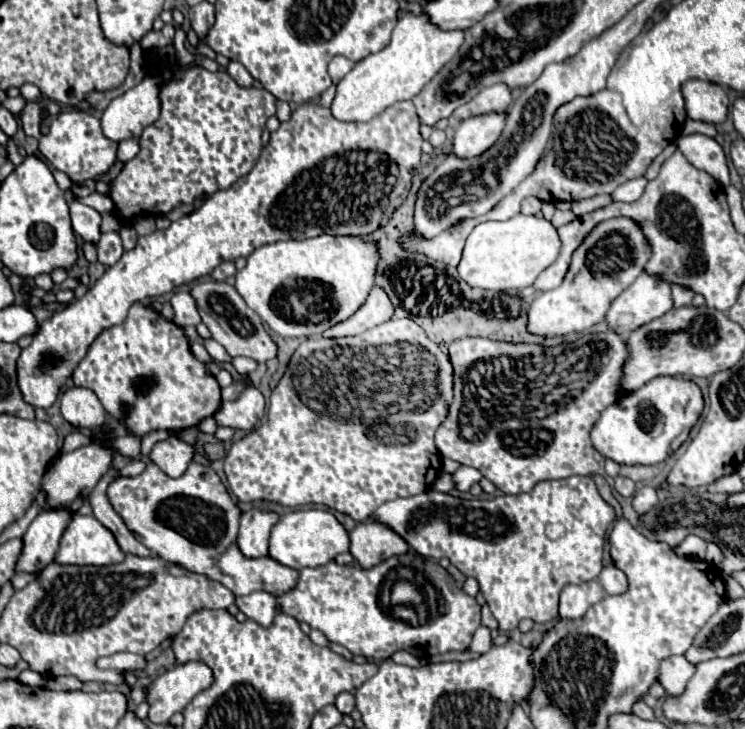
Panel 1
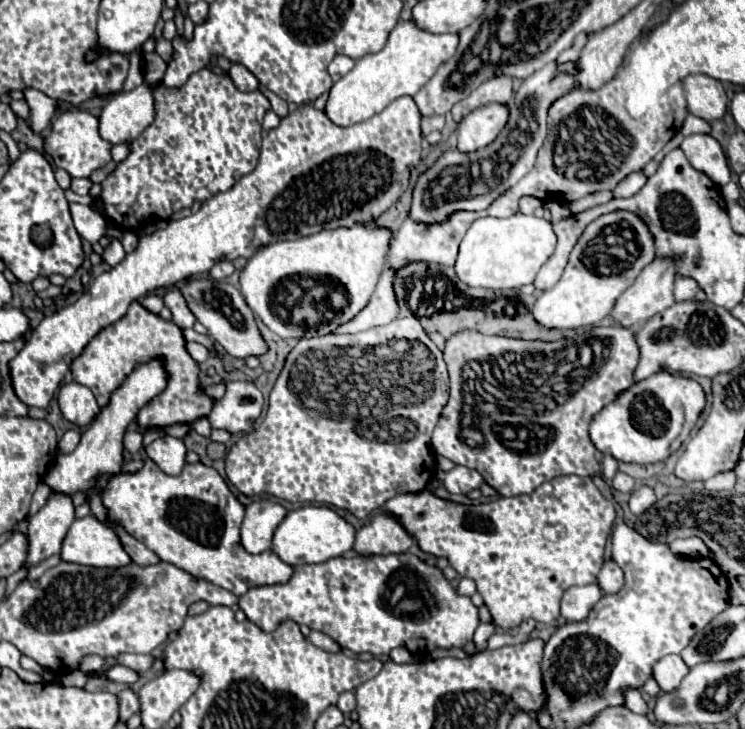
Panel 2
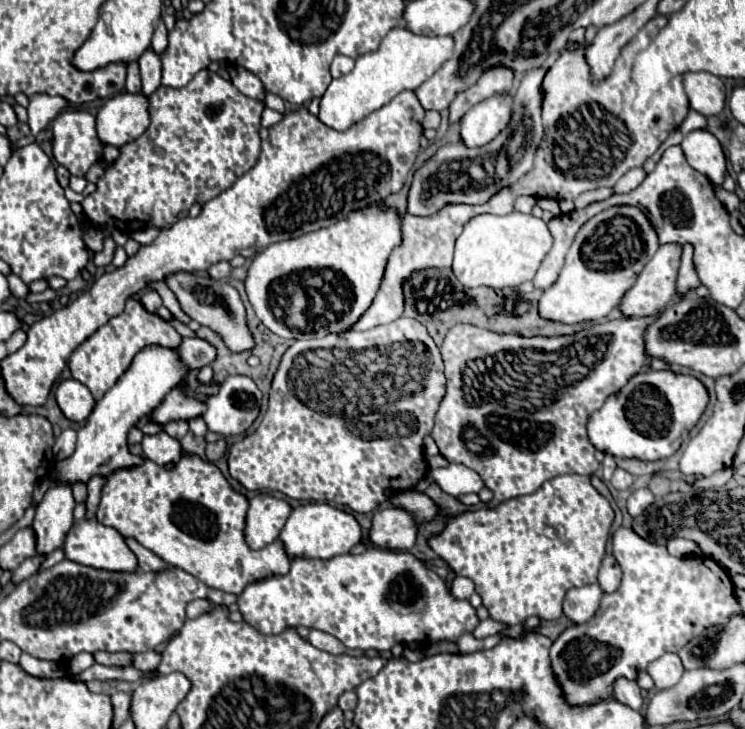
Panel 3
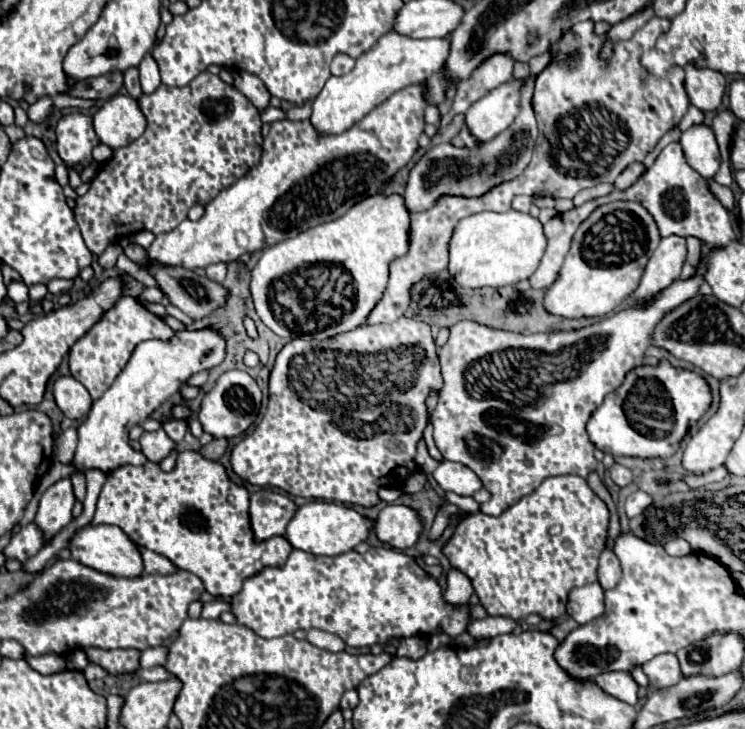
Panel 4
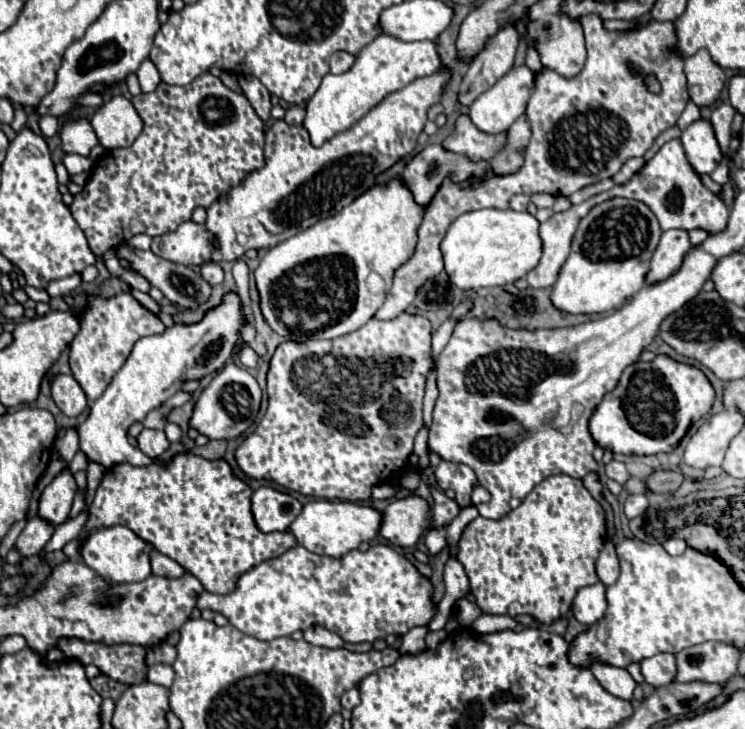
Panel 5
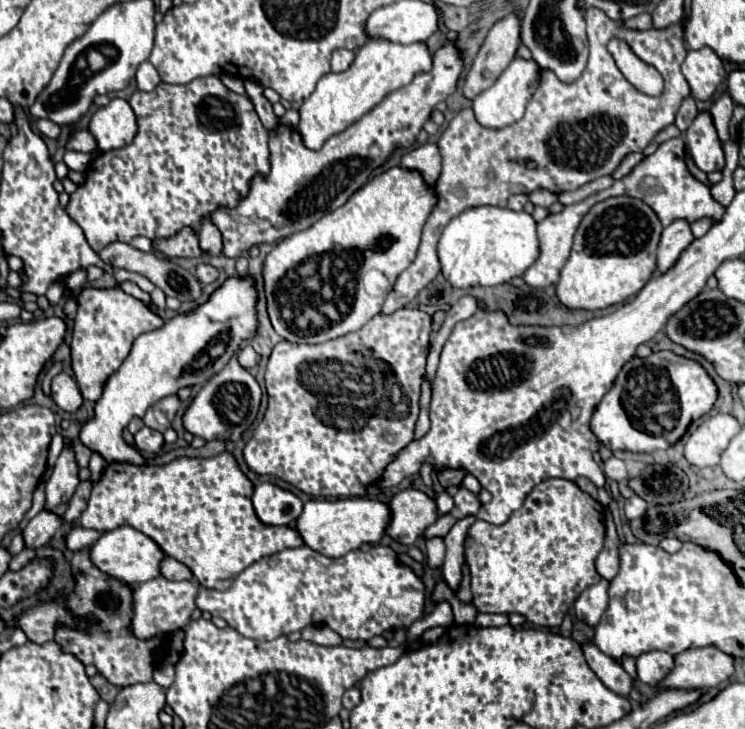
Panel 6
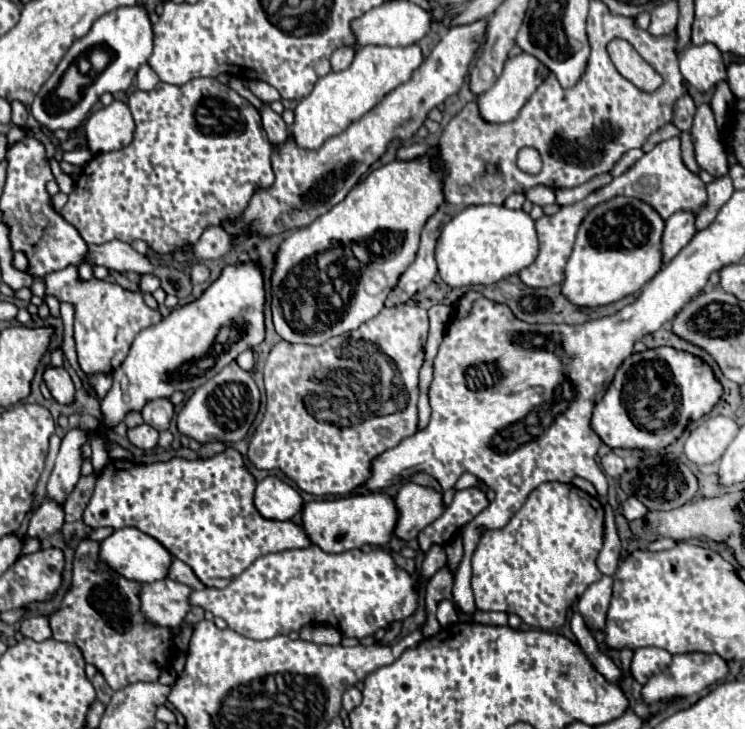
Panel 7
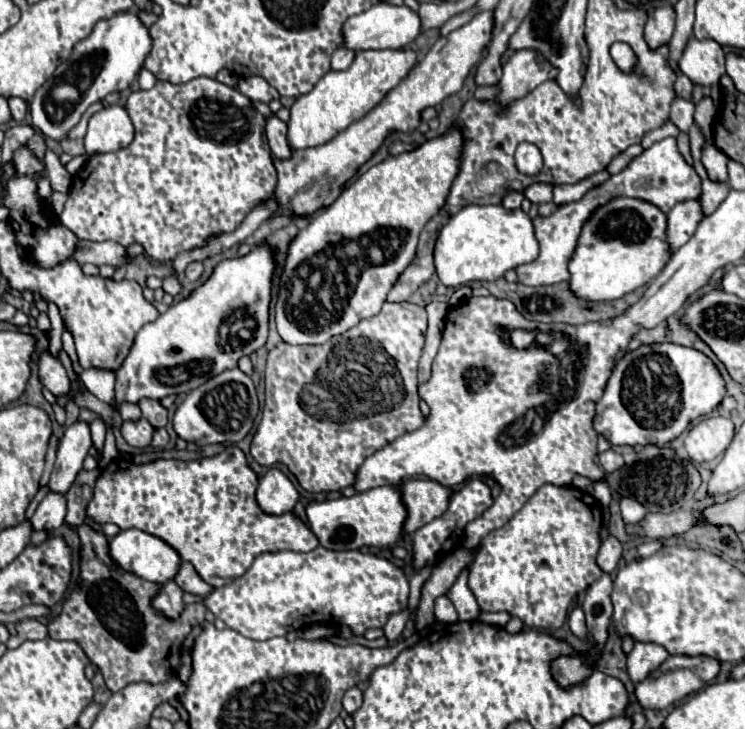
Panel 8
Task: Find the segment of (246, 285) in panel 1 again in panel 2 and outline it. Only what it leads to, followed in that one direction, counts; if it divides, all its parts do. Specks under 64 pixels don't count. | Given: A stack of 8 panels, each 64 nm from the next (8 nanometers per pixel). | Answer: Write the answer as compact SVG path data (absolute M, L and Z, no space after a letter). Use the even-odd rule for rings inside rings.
M376 224L324 230L292 242L260 248L240 274L240 292L256 316L280 338L312 338L334 332L370 300L382 274L392 230Z

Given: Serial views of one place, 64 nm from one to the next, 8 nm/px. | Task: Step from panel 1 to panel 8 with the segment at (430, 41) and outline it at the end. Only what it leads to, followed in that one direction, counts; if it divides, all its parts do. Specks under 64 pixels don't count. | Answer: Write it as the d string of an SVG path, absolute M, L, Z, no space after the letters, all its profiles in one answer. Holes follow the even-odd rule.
M362 50L356 52L356 58L348 70L336 72L330 70L326 76L320 78L320 82L306 92L304 96L298 96L294 104L290 106L290 120L286 122L288 126L288 144L290 148L310 148L310 146L322 146L328 140L332 140L336 134L344 132L352 122L360 120L366 116L394 86L400 84L400 80L406 78L410 68L416 64L416 52L412 50Z

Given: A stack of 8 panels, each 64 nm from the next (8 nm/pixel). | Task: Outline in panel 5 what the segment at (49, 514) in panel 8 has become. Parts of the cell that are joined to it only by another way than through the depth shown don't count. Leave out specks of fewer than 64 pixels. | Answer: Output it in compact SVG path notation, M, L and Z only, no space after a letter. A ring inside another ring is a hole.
M34 516L28 520L26 528L22 530L22 534L16 540L16 548L20 550L22 556L34 556L38 554L46 542L52 538L52 524L48 524L48 520L40 520L40 516Z

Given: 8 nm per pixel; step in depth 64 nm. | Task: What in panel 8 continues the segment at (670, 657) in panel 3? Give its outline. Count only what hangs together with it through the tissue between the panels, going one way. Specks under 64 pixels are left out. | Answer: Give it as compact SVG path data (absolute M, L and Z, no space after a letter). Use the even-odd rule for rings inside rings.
M636 642L634 650L628 654L628 676L634 684L642 682L652 670L656 670L664 660L668 658L668 652L660 644L644 644Z

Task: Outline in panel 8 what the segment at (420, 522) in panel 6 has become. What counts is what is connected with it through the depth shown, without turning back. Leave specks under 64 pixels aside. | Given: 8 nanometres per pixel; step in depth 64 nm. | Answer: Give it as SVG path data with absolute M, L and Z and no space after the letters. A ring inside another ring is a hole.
M408 480L402 486L404 504L408 506L408 518L404 524L404 532L414 534L424 524L442 516L448 508L452 488L442 486L436 480Z

